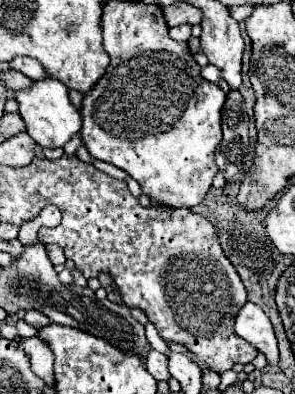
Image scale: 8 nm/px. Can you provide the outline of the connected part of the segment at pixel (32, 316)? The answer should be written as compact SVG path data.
M25 311L25 323L29 323L35 329L41 329L41 327L49 325L51 321L41 311Z

